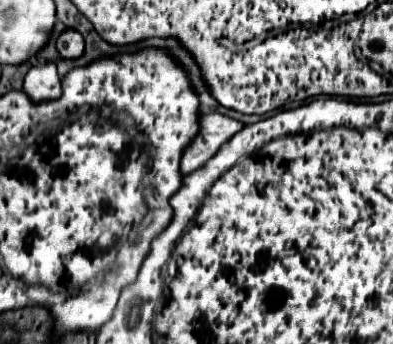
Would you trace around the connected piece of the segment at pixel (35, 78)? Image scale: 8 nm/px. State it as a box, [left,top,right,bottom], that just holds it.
[23,62,61,102]

